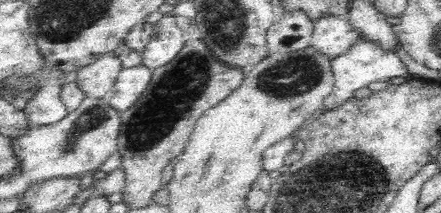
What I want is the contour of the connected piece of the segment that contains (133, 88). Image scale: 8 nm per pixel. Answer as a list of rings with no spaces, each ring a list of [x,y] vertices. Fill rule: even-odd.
[[[144,64],[124,67],[112,88],[103,96],[103,100],[122,114],[138,102],[152,78],[153,69]]]

